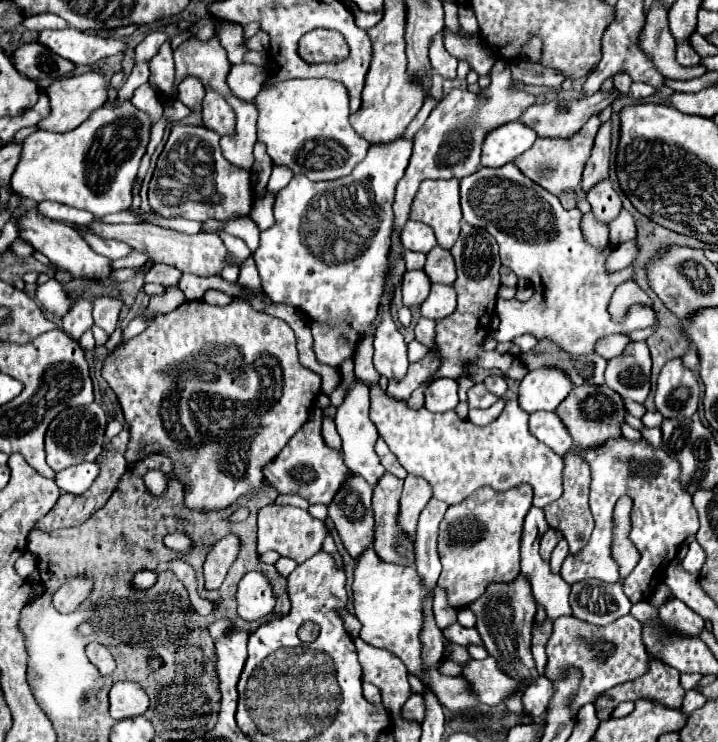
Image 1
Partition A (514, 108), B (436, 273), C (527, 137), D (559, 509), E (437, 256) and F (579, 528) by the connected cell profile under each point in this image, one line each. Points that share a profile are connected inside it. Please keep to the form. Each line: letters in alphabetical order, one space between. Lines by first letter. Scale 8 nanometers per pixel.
A
B E
C
D F

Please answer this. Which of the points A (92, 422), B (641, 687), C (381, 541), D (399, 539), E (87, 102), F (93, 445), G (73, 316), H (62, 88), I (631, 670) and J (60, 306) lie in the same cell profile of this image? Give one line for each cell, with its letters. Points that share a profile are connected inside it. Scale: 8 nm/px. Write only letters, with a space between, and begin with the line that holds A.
A F
B
C D
E H
G
I
J

